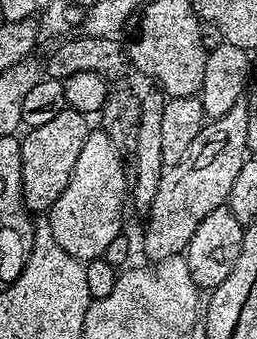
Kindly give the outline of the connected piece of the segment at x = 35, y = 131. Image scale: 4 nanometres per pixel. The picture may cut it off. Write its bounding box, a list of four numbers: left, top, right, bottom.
[20,106,92,213]

